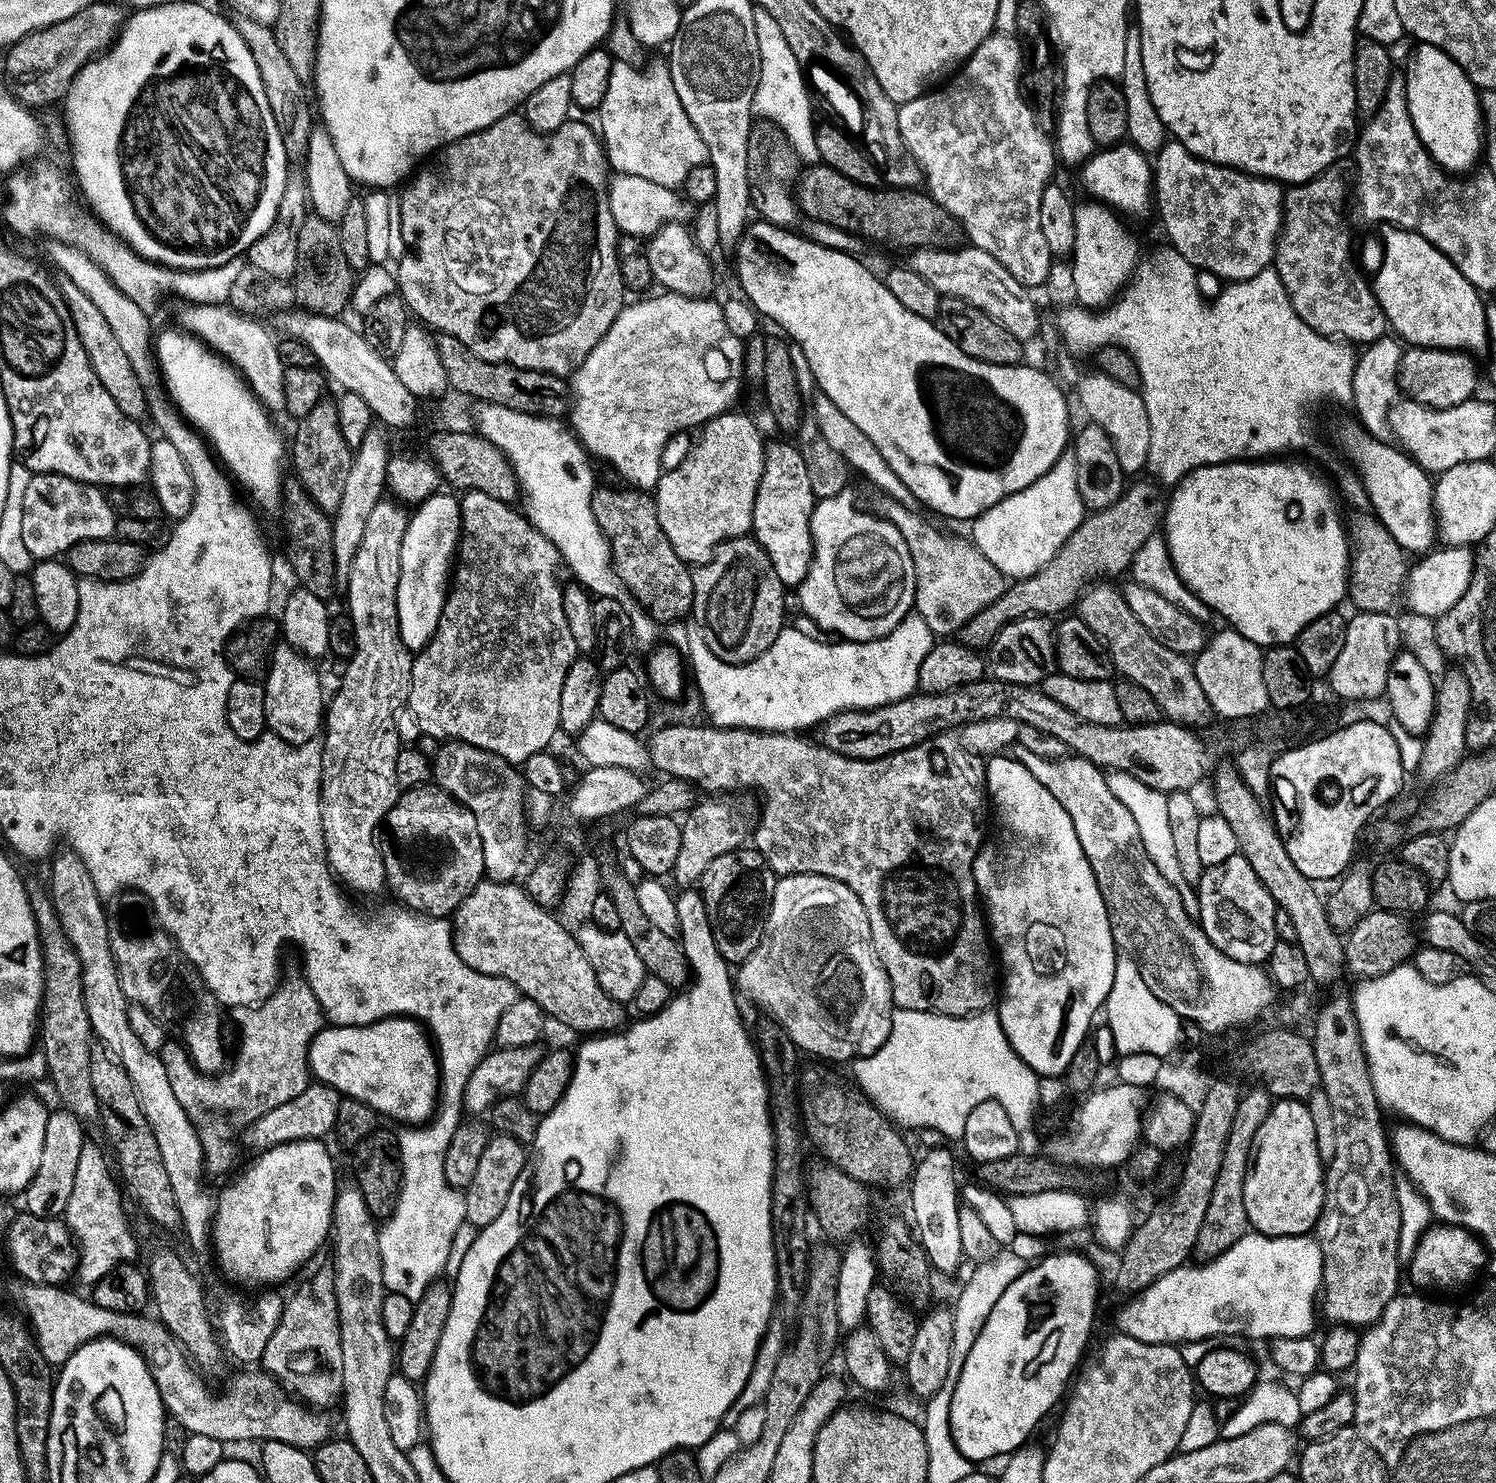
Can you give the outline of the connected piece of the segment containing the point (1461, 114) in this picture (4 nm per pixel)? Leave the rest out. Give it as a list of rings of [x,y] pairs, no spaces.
[[[1417,43],[1415,47],[1416,49],[1413,50],[1412,57],[1408,60],[1408,65],[1402,69],[1404,89],[1406,90],[1406,106],[1410,114],[1410,122],[1414,122],[1414,130],[1418,134],[1420,141],[1426,146],[1426,150],[1432,155],[1432,160],[1440,165],[1445,172],[1449,174],[1471,173],[1477,167],[1476,159],[1480,156],[1480,100],[1476,97],[1478,89],[1476,85],[1470,82],[1470,78],[1462,70],[1462,66],[1458,66],[1458,62],[1454,62],[1454,58],[1450,58],[1450,54],[1446,54],[1438,46],[1430,46],[1429,44]]]

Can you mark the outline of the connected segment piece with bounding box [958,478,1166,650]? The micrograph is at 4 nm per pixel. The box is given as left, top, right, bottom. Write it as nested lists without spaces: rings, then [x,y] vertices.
[[[1148,478],[1140,479],[1144,480],[1138,481],[1137,484],[1129,483],[1118,498],[1118,502],[1114,502],[1109,508],[1085,515],[1084,521],[1078,526],[1078,530],[1074,530],[1074,534],[1070,534],[1070,538],[1060,547],[1058,554],[1054,554],[1054,558],[1050,558],[1050,562],[1046,562],[1046,566],[1042,566],[1042,570],[1038,570],[1033,576],[1013,579],[997,600],[990,602],[990,606],[978,610],[978,614],[974,614],[974,618],[967,620],[958,629],[959,643],[977,650],[987,649],[994,637],[1007,624],[1039,613],[1041,611],[1040,604],[1044,604],[1043,615],[1049,618],[1055,617],[1055,612],[1067,613],[1069,611],[1067,608],[1070,607],[1071,609],[1081,597],[1081,593],[1093,582],[1099,581],[1101,578],[1114,578],[1110,576],[1120,576],[1123,572],[1125,575],[1132,567],[1134,554],[1138,554],[1138,550],[1142,550],[1142,542],[1146,542],[1146,538],[1157,535],[1166,511],[1166,496],[1165,493],[1164,496],[1160,493],[1162,491],[1161,485]]]

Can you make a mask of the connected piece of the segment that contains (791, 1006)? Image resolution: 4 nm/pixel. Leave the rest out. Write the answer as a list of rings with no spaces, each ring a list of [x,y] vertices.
[[[788,875],[779,877],[776,882],[775,892],[766,912],[764,937],[762,943],[755,948],[752,954],[737,967],[734,982],[740,989],[750,996],[758,1005],[762,1006],[773,1019],[779,1021],[781,1026],[789,1032],[790,1038],[801,1053],[809,1052],[812,1056],[821,1056],[830,1062],[849,1063],[858,1057],[868,1057],[886,1042],[890,1034],[891,1014],[894,1009],[892,1002],[892,987],[885,968],[880,965],[880,960],[874,953],[871,943],[869,915],[862,906],[861,899],[850,890],[845,883],[837,879],[830,879],[826,875]]]

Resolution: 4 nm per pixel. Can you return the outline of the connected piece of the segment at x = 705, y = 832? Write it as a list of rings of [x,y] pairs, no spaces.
[[[722,798],[706,799],[708,800],[694,804],[685,815],[686,820],[683,819],[681,823],[682,843],[672,871],[672,878],[680,888],[693,887],[714,859],[721,854],[729,853],[730,850],[743,847],[747,841],[747,834],[748,837],[750,834],[750,824],[747,824],[745,816],[734,805],[722,801],[725,800]]]

